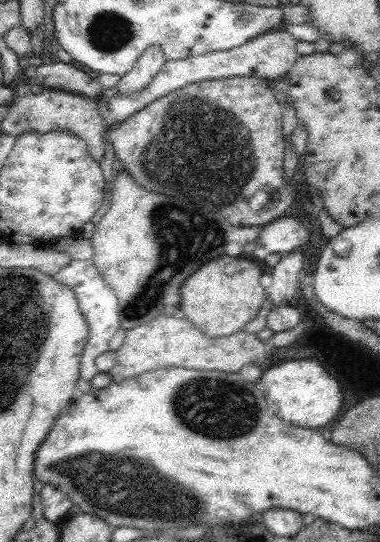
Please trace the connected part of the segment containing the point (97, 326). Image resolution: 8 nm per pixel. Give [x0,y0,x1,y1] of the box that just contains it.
[54,259,121,381]

